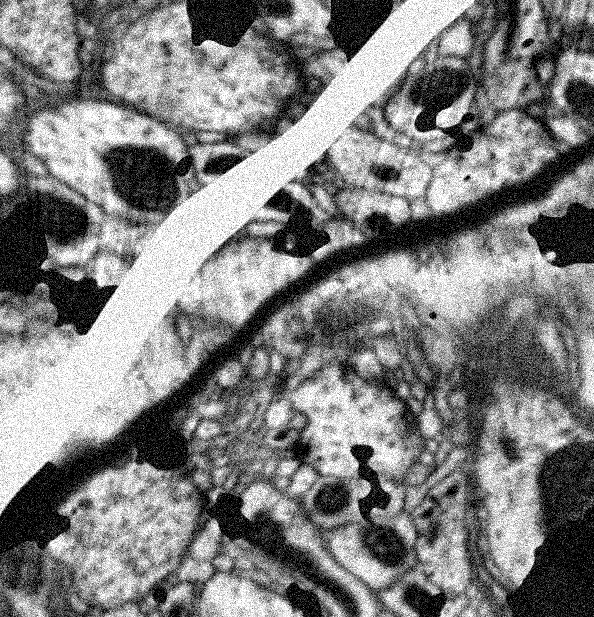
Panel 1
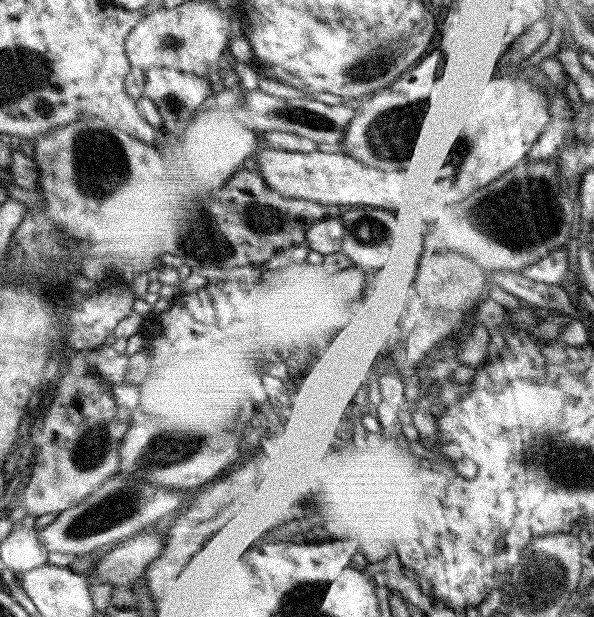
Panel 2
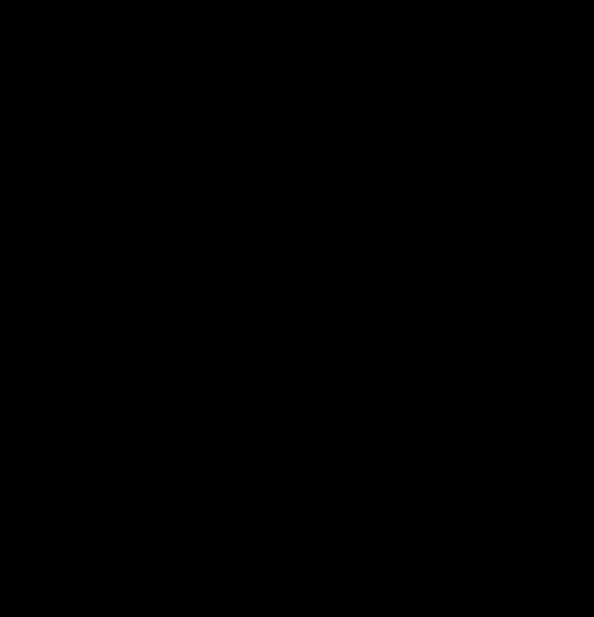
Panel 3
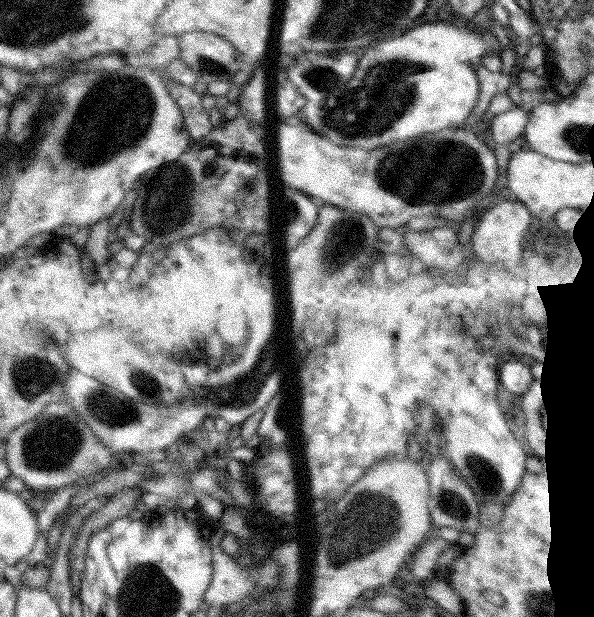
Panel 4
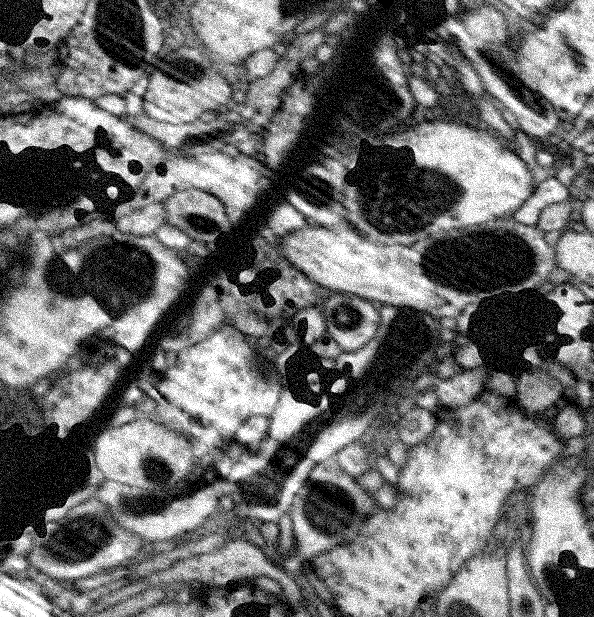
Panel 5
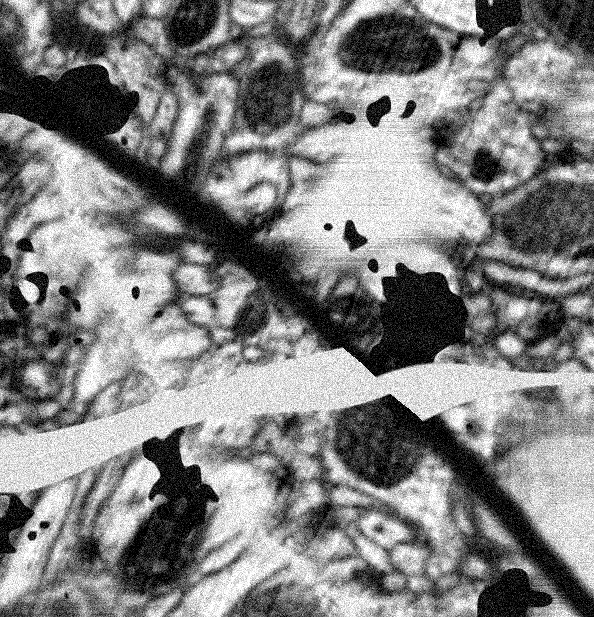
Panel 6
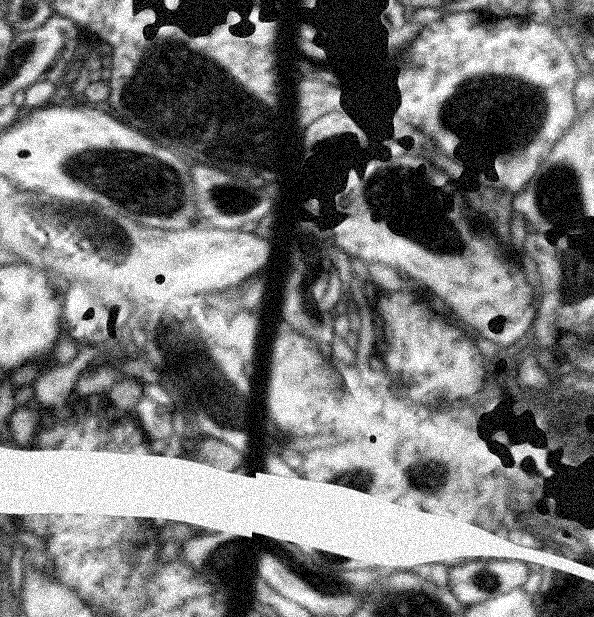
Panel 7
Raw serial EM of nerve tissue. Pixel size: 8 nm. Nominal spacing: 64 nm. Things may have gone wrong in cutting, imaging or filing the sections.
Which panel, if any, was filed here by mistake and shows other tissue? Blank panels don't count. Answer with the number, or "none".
6

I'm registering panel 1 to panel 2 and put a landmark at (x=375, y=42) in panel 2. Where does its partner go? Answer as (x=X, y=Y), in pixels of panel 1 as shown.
(x=165, y=71)

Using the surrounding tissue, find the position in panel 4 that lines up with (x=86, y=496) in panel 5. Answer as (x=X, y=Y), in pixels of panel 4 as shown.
(x=67, y=392)

